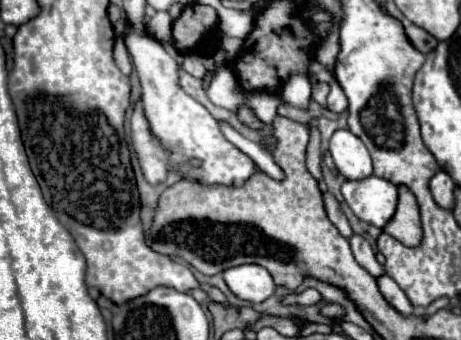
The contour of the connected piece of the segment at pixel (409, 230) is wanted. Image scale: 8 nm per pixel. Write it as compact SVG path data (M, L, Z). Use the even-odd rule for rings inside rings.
M397 186L397 188L399 188L397 210L395 210L393 218L387 222L387 226L383 228L383 232L397 238L405 246L417 246L423 236L417 200L407 186Z

